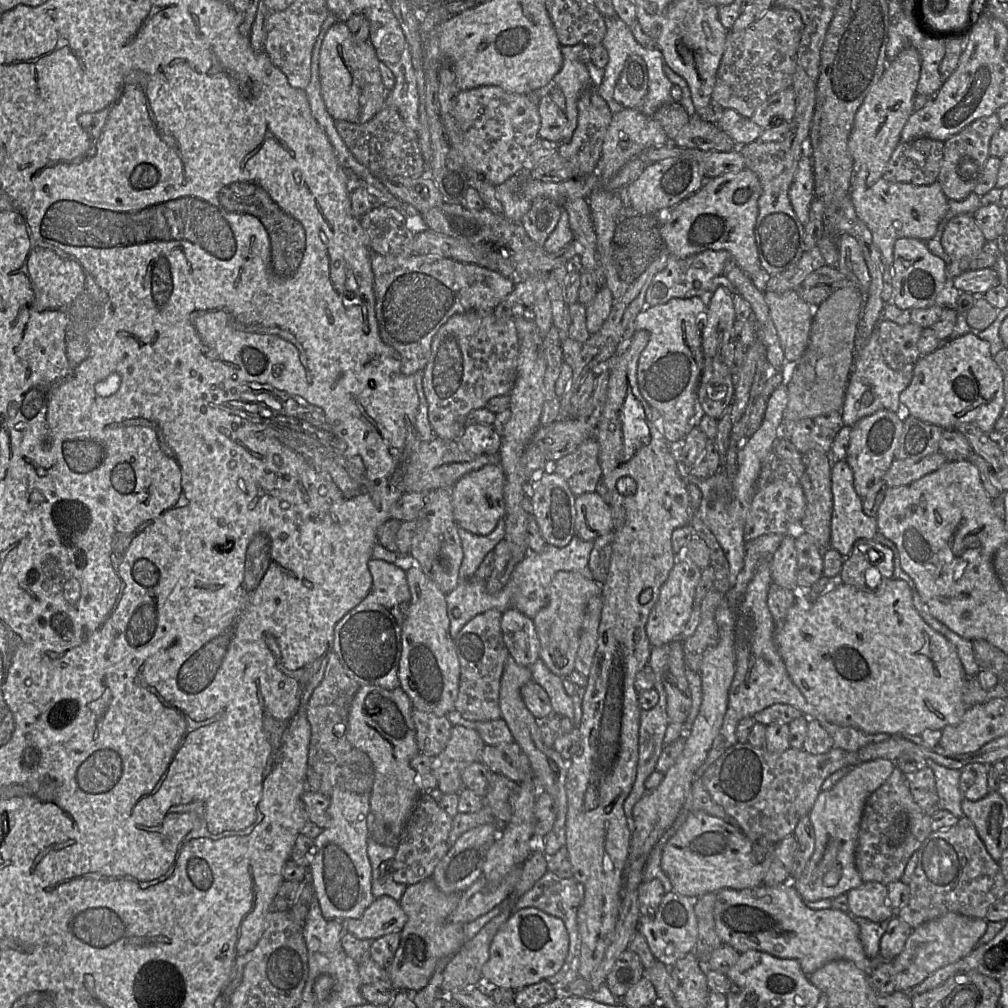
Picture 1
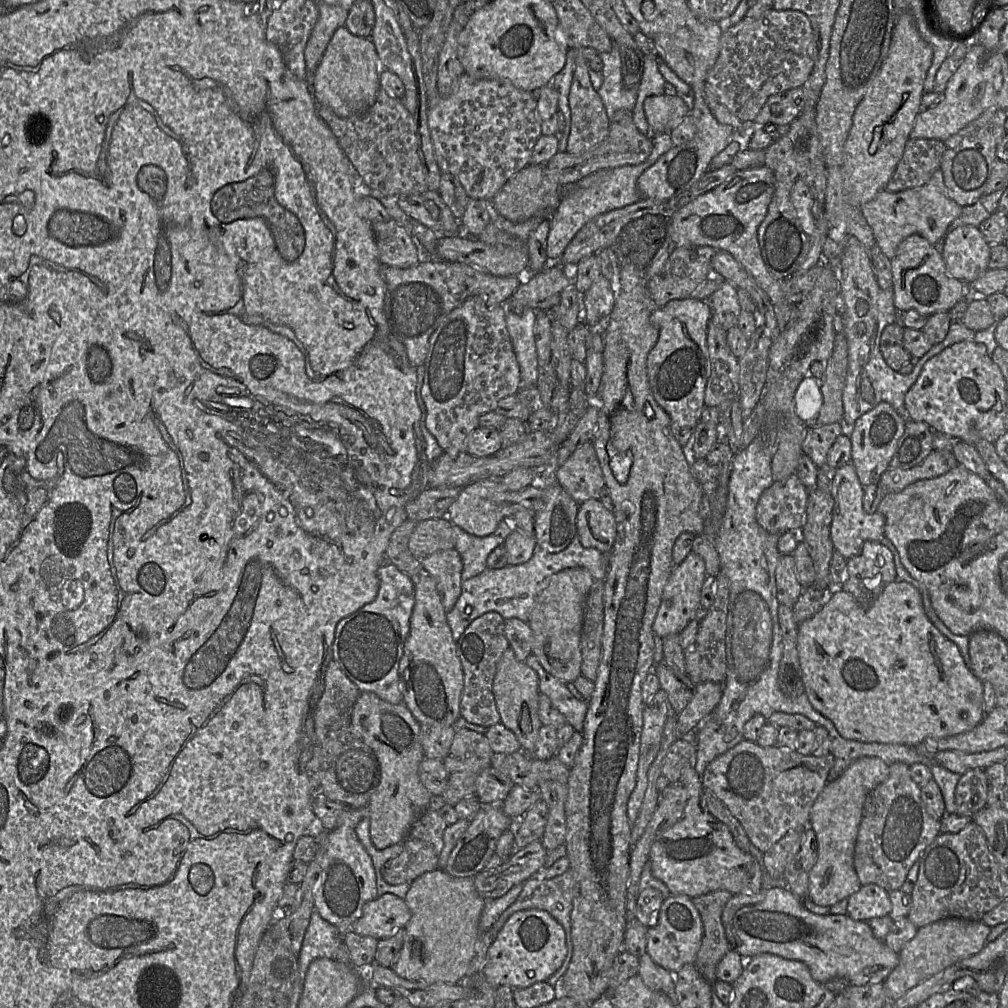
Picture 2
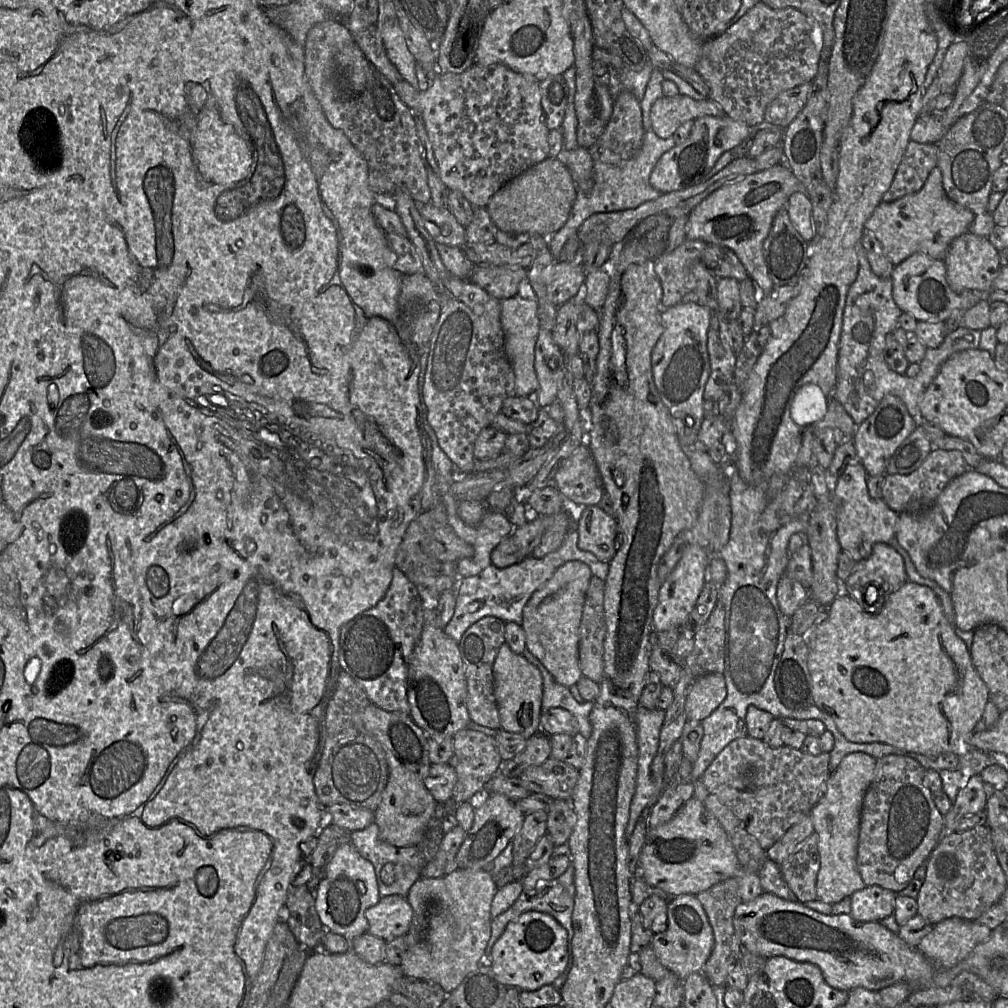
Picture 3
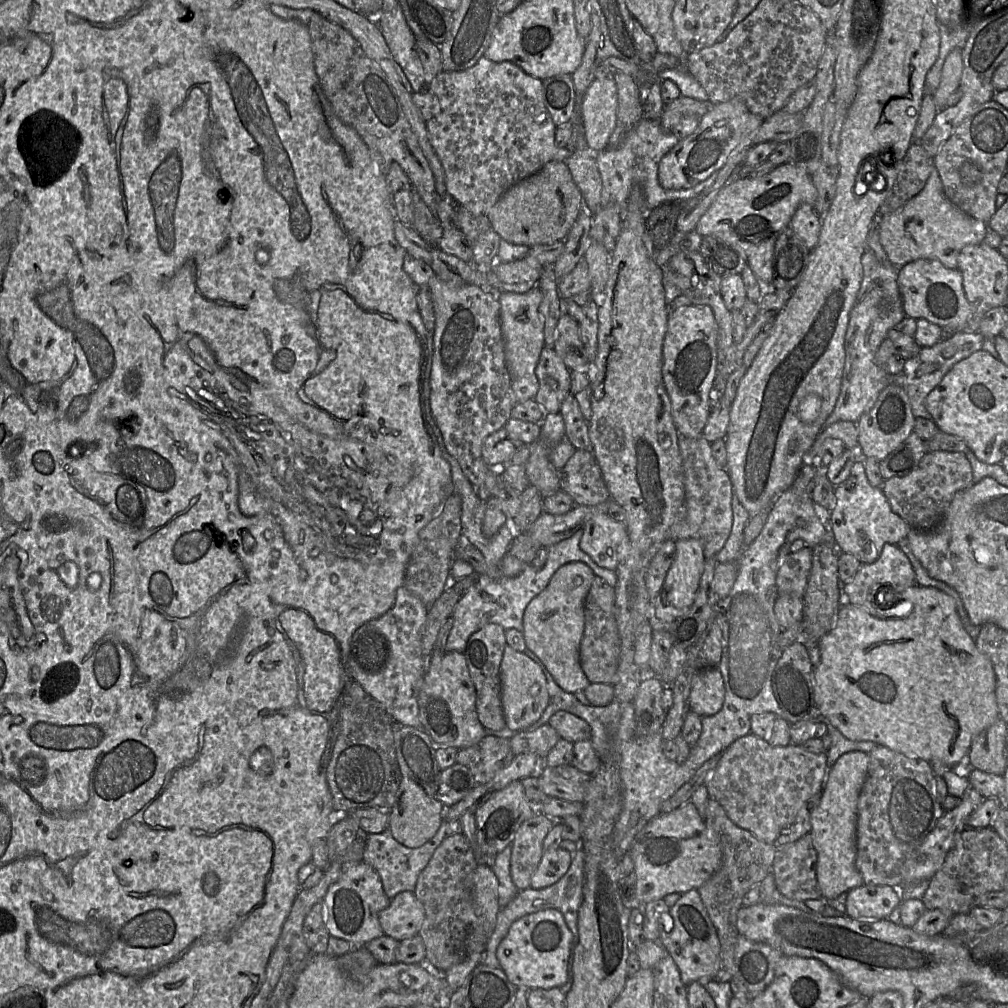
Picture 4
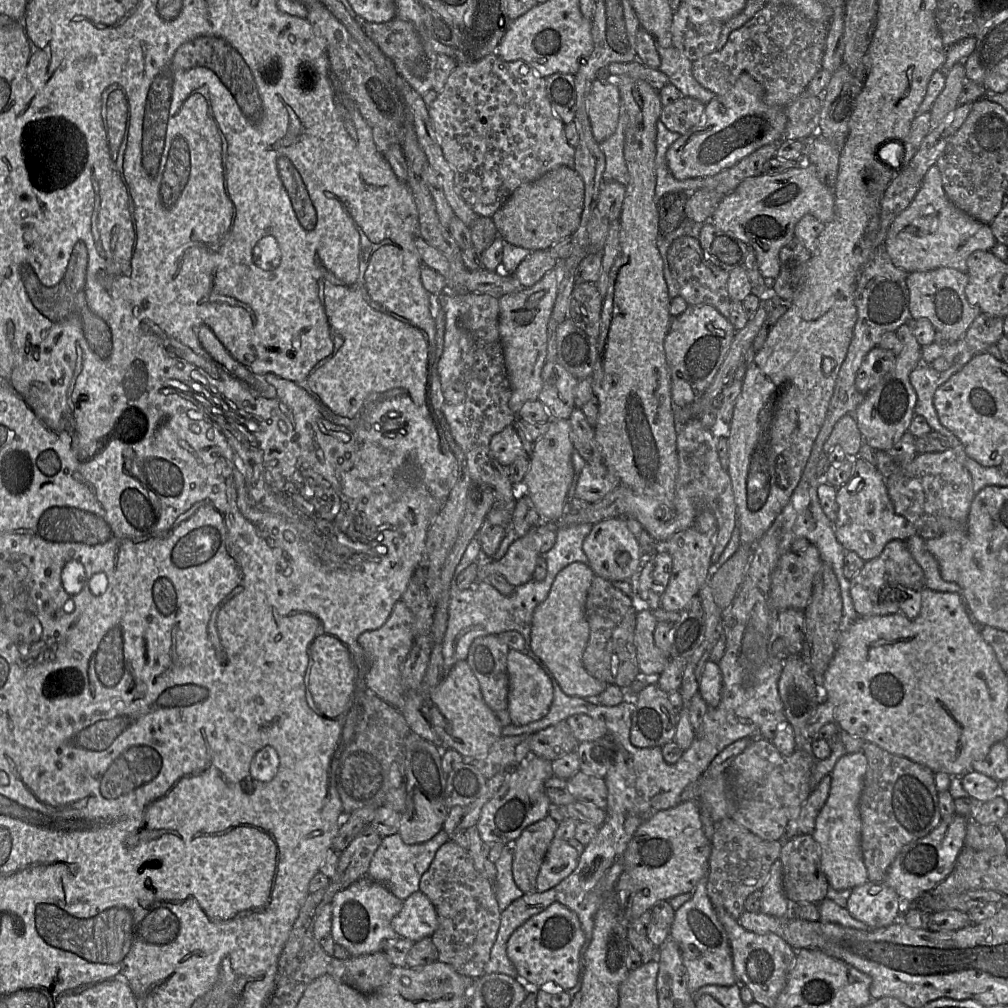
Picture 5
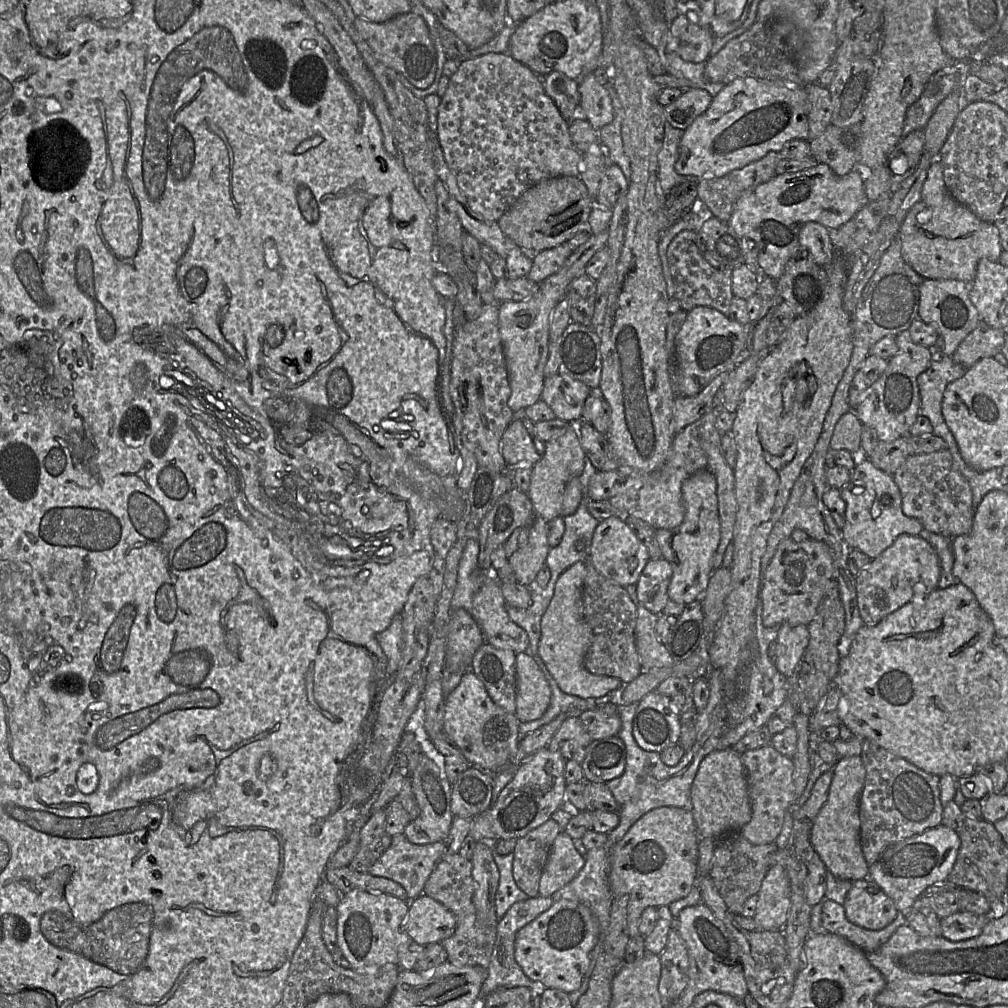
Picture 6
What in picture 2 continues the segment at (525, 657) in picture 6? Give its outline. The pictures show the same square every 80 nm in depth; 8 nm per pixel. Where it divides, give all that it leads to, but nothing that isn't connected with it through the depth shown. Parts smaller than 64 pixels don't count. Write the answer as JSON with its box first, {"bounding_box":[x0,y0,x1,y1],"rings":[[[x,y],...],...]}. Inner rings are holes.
{"bounding_box":[493,647,542,754],"rings":[[[509,647],[497,664],[493,682],[493,693],[501,723],[514,733],[522,750],[531,754],[535,748],[539,729],[542,726],[539,719],[539,678],[537,673],[516,659],[513,650]]]}

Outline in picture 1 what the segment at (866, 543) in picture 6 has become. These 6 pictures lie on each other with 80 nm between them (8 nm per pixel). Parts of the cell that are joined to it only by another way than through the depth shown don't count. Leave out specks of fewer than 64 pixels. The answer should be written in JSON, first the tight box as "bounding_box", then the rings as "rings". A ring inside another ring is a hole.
{"bounding_box":[830,460,878,557],"rings":[[[845,460],[836,461],[831,466],[831,490],[833,495],[833,512],[831,518],[830,546],[842,556],[848,557],[856,540],[873,539],[878,532],[876,517],[869,517],[862,509],[862,498],[854,488],[853,471]]]}

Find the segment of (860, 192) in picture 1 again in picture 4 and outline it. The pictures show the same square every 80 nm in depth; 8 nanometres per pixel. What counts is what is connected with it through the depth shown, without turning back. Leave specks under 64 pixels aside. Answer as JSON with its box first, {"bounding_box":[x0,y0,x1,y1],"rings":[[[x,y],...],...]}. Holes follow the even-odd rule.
{"bounding_box":[878,167,987,269],"rings":[[[934,167],[923,189],[897,210],[881,215],[878,232],[880,243],[895,267],[918,260],[938,260],[945,267],[957,269],[960,251],[983,242],[987,223],[956,207],[945,195],[938,170]]]}

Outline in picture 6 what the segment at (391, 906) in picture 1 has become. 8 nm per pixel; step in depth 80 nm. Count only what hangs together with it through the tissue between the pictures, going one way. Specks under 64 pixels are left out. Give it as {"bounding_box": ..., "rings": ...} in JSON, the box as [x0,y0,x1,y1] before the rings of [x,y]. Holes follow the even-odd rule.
{"bounding_box":[405,894,455,943],"rings":[[[425,894],[410,900],[405,930],[416,943],[441,943],[453,935],[455,928],[454,914],[440,902]]]}

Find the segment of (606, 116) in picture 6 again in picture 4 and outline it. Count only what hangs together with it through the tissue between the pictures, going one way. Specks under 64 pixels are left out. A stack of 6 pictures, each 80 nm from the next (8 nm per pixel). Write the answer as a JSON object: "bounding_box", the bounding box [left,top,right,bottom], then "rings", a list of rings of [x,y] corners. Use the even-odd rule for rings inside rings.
{"bounding_box":[582,78,618,151],"rings":[[[614,78],[595,80],[582,103],[582,123],[588,146],[595,151],[607,147],[617,122],[618,96]]]}

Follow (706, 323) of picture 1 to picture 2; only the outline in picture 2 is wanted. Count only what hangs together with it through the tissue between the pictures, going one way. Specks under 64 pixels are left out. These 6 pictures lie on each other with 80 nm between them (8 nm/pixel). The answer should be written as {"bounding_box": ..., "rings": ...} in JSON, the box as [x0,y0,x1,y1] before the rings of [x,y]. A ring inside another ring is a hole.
{"bounding_box":[703,280,741,331],"rings":[[[726,280],[708,299],[709,300],[703,301],[707,301],[707,304],[711,308],[712,320],[715,322],[715,324],[718,324],[726,331],[737,325],[741,308],[738,302],[738,289],[733,284]]]}

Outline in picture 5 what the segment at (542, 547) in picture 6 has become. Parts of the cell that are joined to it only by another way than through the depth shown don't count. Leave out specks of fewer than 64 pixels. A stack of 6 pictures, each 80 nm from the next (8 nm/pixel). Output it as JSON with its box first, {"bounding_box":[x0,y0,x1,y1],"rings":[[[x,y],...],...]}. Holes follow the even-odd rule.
{"bounding_box":[478,526,542,587],"rings":[[[538,526],[533,527],[525,537],[517,538],[499,561],[486,555],[478,558],[479,584],[491,573],[501,574],[515,587],[532,580],[537,561],[542,556],[534,541]]]}

